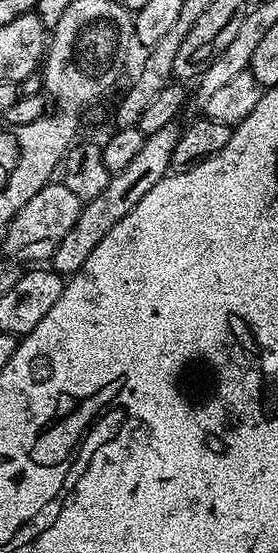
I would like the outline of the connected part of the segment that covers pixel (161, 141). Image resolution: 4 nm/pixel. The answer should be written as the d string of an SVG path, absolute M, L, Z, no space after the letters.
M176 123L163 126L163 130L155 130L155 134L146 136L143 150L139 150L139 154L135 154L135 159L122 172L110 175L103 194L99 194L99 198L88 201L82 207L79 218L75 222L75 226L71 226L67 238L63 238L63 242L59 242L59 246L55 246L55 254L51 257L53 271L60 272L65 278L77 272L79 266L83 266L83 262L87 262L87 258L91 258L91 250L95 250L95 246L99 246L99 242L103 242L103 234L107 234L107 230L111 230L111 226L115 226L115 222L119 222L119 218L131 214L131 210L135 210L139 198L143 198L143 194L148 194L151 191L151 186L155 186L155 182L166 179L170 175L171 154L175 150L175 142L180 133L181 128Z

